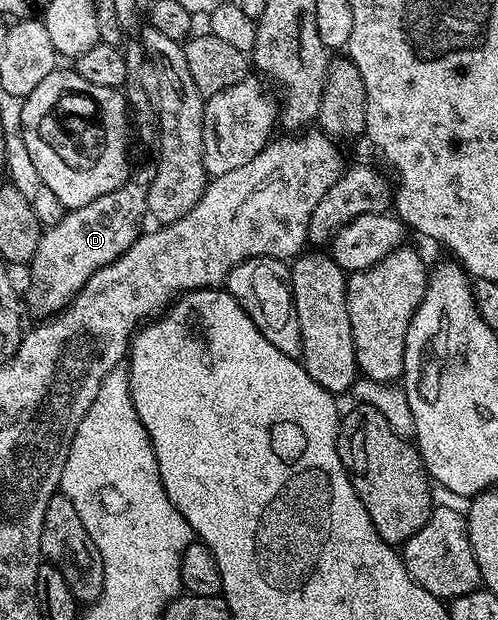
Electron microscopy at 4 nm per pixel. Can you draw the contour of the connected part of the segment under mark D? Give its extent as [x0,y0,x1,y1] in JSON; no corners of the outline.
[26,166,155,317]

